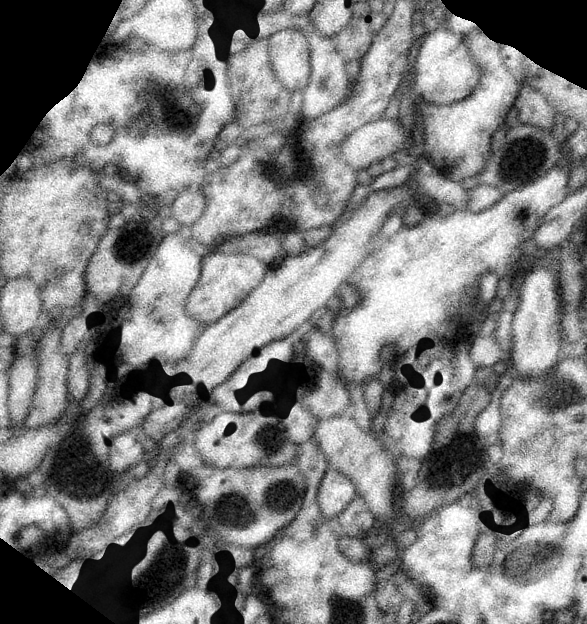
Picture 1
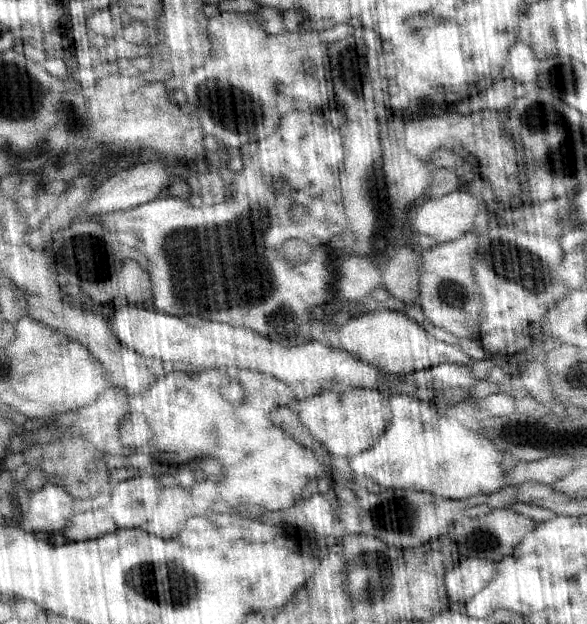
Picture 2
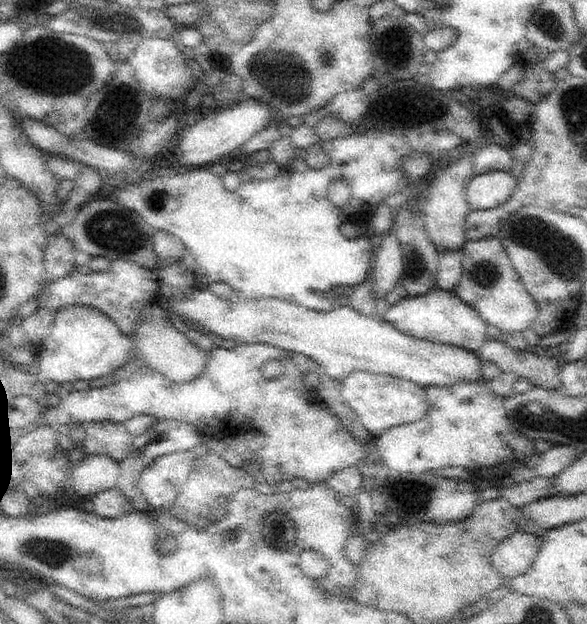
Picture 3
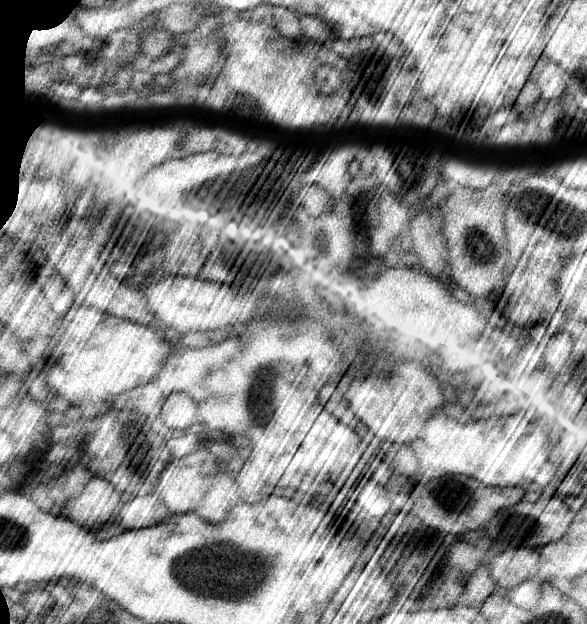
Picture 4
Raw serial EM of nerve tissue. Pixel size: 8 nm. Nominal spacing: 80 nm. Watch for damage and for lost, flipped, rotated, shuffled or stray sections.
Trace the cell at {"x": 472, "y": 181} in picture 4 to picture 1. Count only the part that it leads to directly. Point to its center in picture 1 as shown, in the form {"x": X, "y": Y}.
{"x": 334, "y": 493}

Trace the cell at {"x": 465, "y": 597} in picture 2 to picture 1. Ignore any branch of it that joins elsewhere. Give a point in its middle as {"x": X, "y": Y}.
{"x": 18, "y": 307}

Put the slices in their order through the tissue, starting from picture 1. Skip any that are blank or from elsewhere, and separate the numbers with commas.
1, 3, 2, 4

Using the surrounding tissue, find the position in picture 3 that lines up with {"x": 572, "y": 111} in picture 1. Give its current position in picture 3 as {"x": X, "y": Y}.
{"x": 40, "y": 219}

